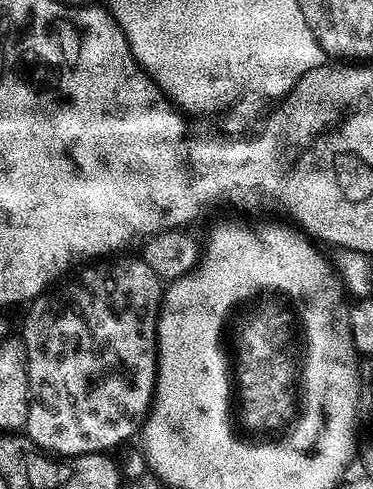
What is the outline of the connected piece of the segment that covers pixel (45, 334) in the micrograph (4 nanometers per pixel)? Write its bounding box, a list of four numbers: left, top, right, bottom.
[22,255,162,459]

